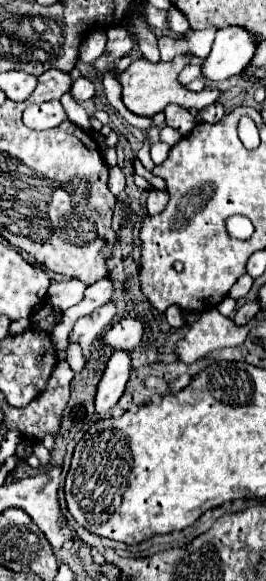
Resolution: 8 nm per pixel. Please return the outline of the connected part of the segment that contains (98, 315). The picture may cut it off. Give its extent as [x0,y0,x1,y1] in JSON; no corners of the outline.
[69,304,117,360]

